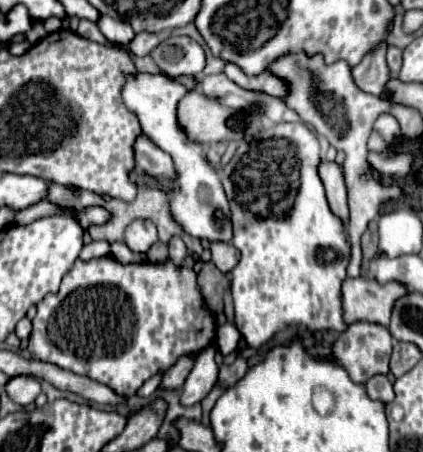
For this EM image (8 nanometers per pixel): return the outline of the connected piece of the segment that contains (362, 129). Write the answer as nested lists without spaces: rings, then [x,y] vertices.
[[[286,55],[284,59],[278,59],[270,67],[274,75],[280,75],[280,79],[288,79],[292,83],[292,95],[284,99],[288,107],[292,107],[304,123],[314,125],[316,133],[326,137],[332,147],[346,153],[346,159],[342,163],[346,187],[348,187],[348,207],[350,207],[350,221],[348,221],[348,239],[352,247],[352,259],[348,263],[348,275],[360,277],[362,275],[362,249],[360,249],[360,237],[366,231],[368,223],[378,217],[380,203],[384,201],[384,185],[376,181],[366,157],[368,157],[368,135],[372,131],[372,125],[378,115],[390,111],[390,103],[384,99],[376,99],[374,95],[368,95],[360,91],[350,75],[350,65],[344,61],[336,61],[332,65],[326,65],[322,55],[314,55],[308,59],[306,55]]]

